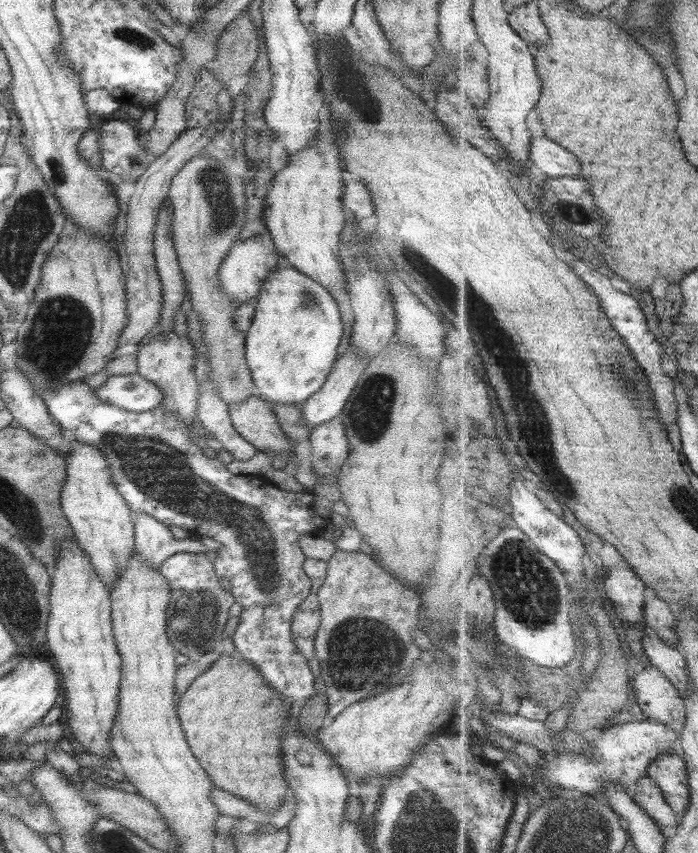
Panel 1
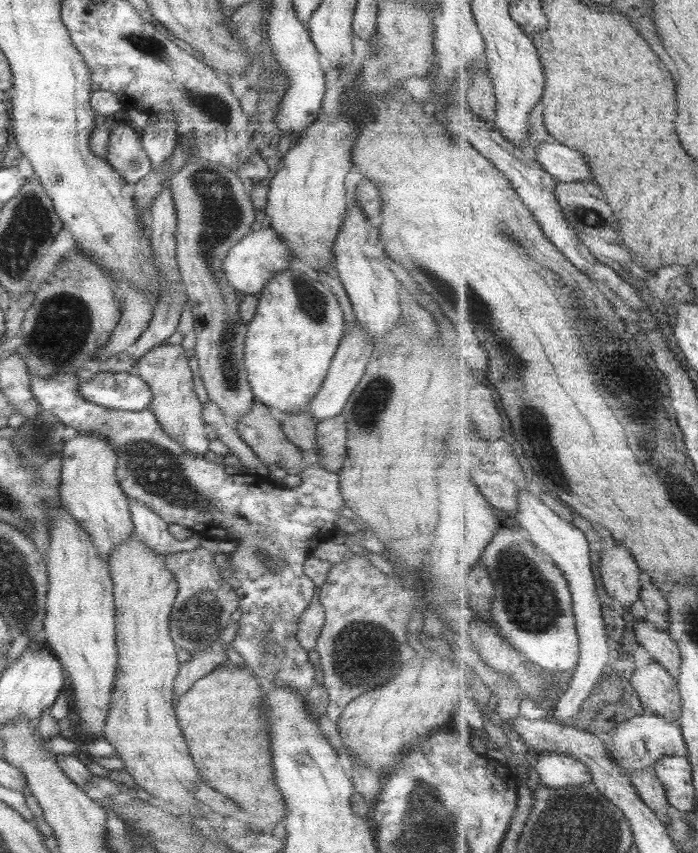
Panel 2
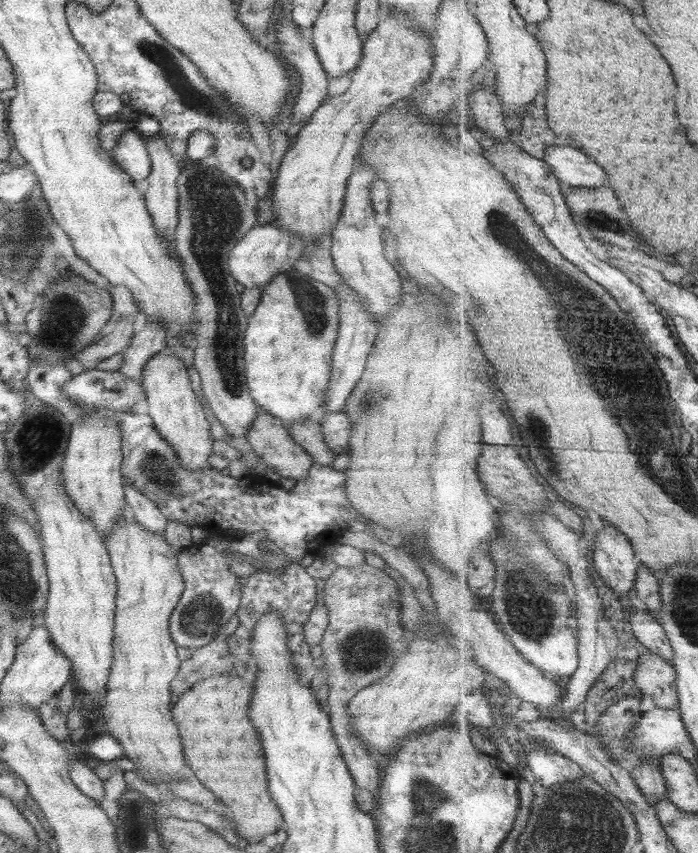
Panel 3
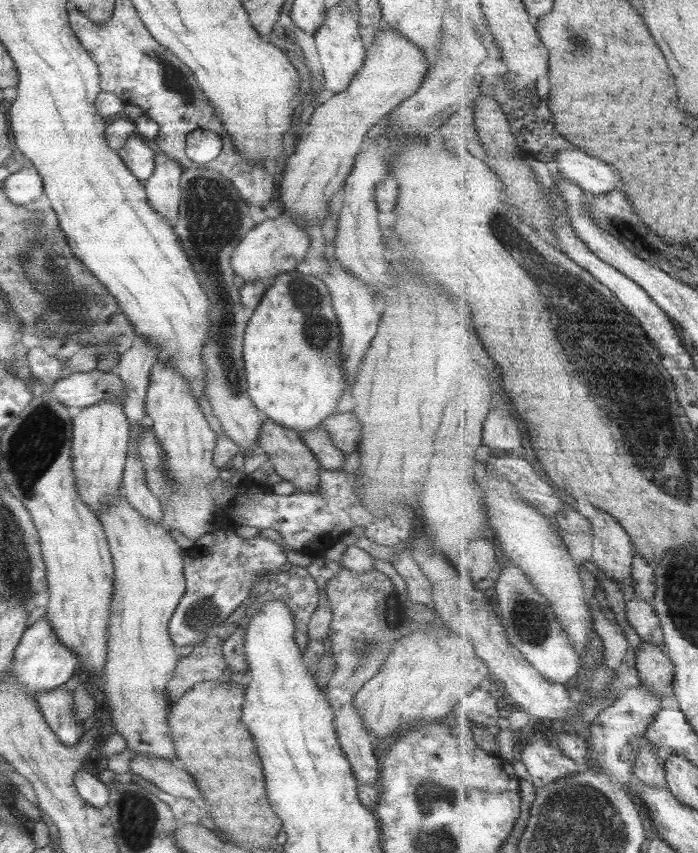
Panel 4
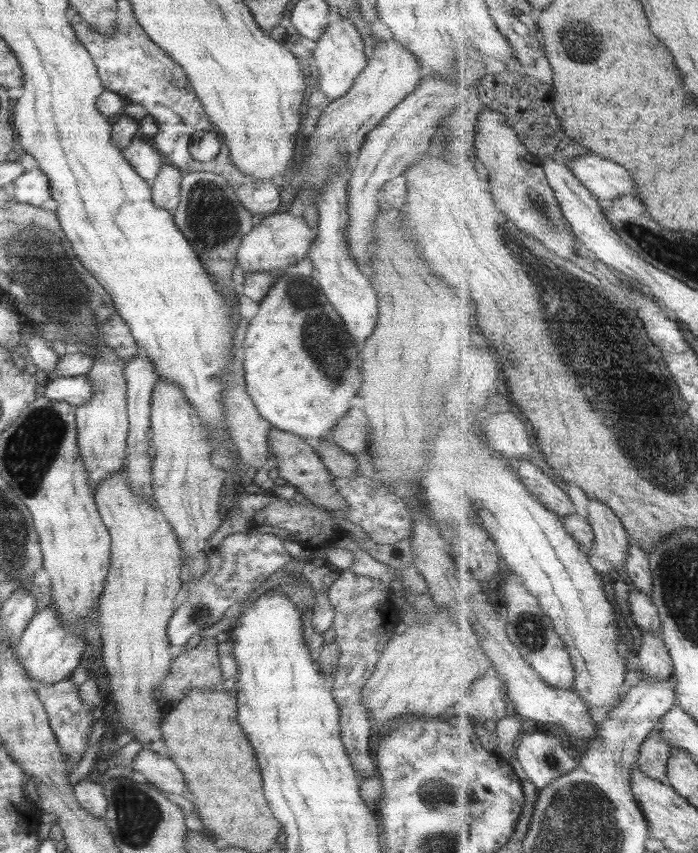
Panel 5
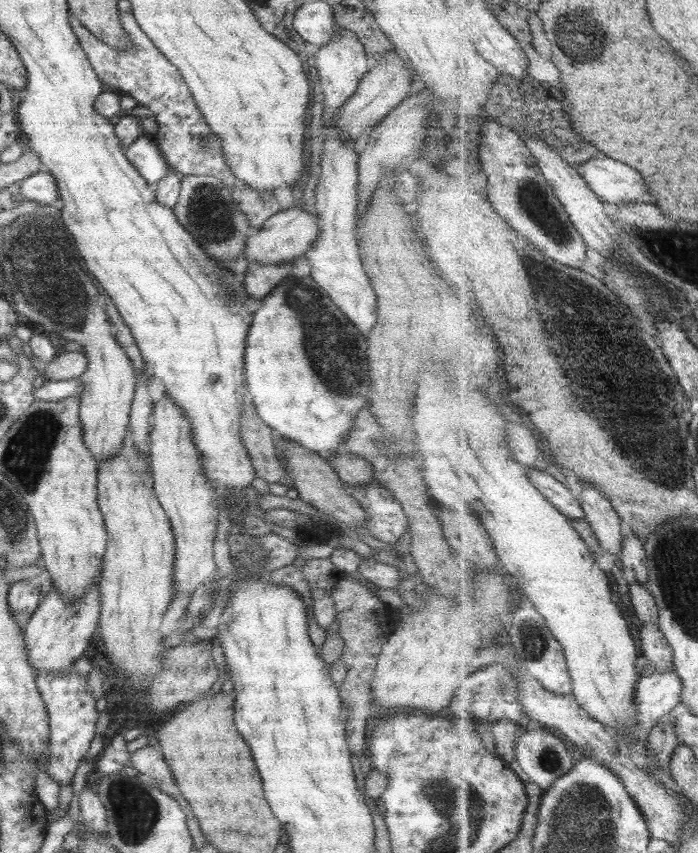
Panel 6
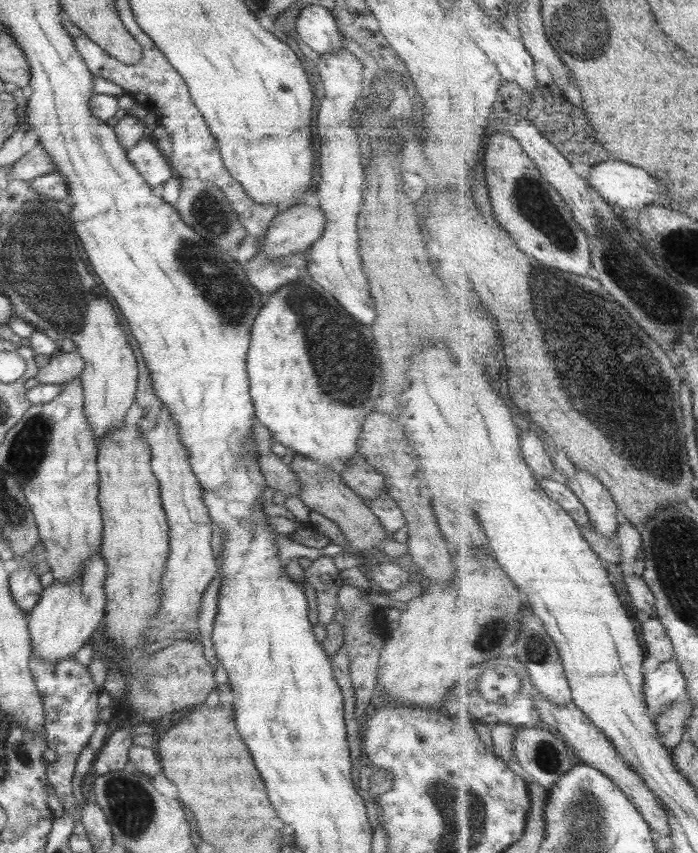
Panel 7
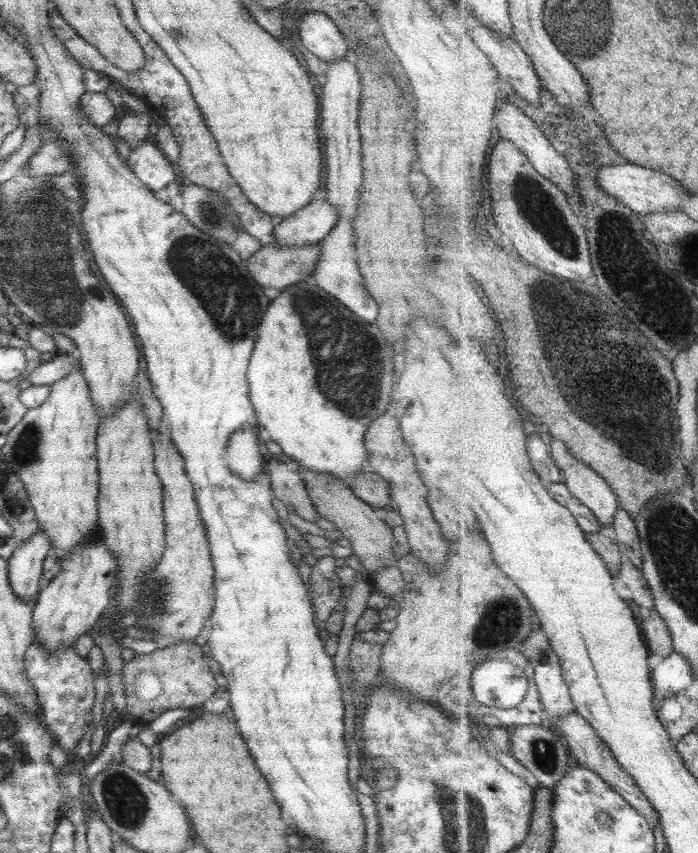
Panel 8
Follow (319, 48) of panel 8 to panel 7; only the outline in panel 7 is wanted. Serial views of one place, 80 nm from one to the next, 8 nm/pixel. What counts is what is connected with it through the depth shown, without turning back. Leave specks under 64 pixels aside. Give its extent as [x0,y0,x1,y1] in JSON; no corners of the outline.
[294,6,343,54]

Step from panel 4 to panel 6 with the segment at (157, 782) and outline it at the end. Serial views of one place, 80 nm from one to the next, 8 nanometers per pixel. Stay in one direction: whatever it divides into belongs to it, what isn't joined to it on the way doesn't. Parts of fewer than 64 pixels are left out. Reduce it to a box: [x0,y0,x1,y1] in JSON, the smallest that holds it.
[128,746,175,784]

